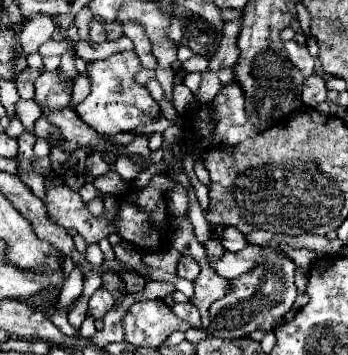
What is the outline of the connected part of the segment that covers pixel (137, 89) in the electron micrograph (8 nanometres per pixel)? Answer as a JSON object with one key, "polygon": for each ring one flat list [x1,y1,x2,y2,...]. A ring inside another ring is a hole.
{"polygon":[[134,50,114,54,106,60,98,60,98,68,92,68,90,64,90,82,92,90,90,94,74,106,76,114,98,134,102,136,114,136,118,132,130,132,136,126,150,124,160,116,158,102,150,96,148,88,136,82,136,74,140,72,140,60]]}

